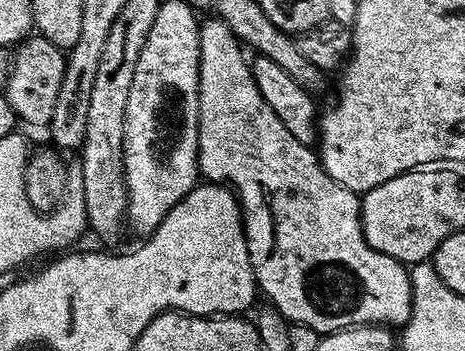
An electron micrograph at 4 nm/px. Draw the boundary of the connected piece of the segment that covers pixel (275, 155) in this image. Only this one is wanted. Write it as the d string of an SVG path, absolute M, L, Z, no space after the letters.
M215 17L205 18L200 23L200 72L198 73L198 165L201 176L209 183L227 184L231 190L236 192L240 201L240 210L244 221L244 236L248 246L248 256L252 272L256 278L256 286L268 298L267 302L275 307L289 324L301 323L310 325L310 329L321 333L344 331L348 327L360 327L363 323L375 323L389 329L397 329L408 318L414 315L414 279L408 276L409 268L399 263L394 257L386 257L386 253L378 253L378 249L371 247L362 233L362 221L360 220L361 196L355 191L338 185L324 172L324 166L320 163L319 154L309 144L298 141L282 121L278 121L278 113L266 105L262 93L258 93L258 85L252 76L252 68L249 60L244 60L246 54L236 34L231 31L222 20Z

